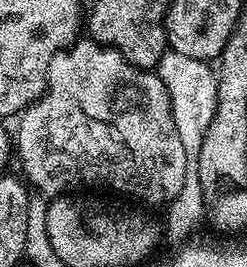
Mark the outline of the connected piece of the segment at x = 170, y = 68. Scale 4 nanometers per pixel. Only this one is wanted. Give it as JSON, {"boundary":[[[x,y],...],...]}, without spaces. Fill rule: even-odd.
{"boundary":[[[168,49],[162,55],[160,64],[156,66],[154,72],[162,79],[166,87],[166,95],[170,95],[170,111],[174,115],[174,127],[178,131],[178,139],[182,147],[186,149],[186,159],[189,161],[186,167],[186,179],[182,179],[182,191],[173,201],[168,202],[166,212],[168,212],[168,225],[166,221],[166,237],[175,243],[185,240],[184,237],[192,228],[196,221],[204,221],[206,210],[204,208],[204,192],[202,191],[202,179],[198,175],[198,155],[202,151],[202,139],[206,139],[206,127],[210,127],[210,119],[214,119],[214,111],[218,107],[218,83],[216,82],[218,73],[209,62],[190,59],[190,55],[178,55],[178,51]]]}

